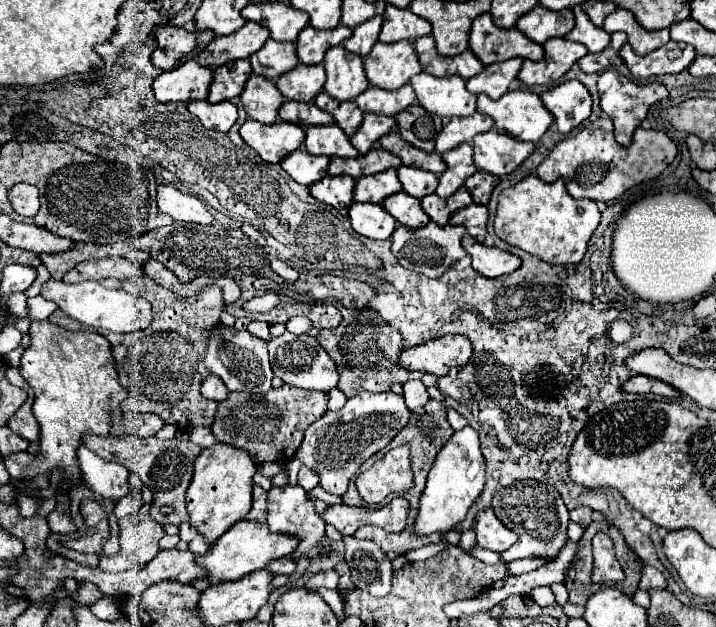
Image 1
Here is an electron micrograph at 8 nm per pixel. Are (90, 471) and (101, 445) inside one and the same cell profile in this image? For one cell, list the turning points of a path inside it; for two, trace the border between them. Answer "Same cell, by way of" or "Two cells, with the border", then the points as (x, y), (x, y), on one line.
Two cells, with the border (82, 443), (93, 450), (97, 456), (121, 464), (130, 473)

